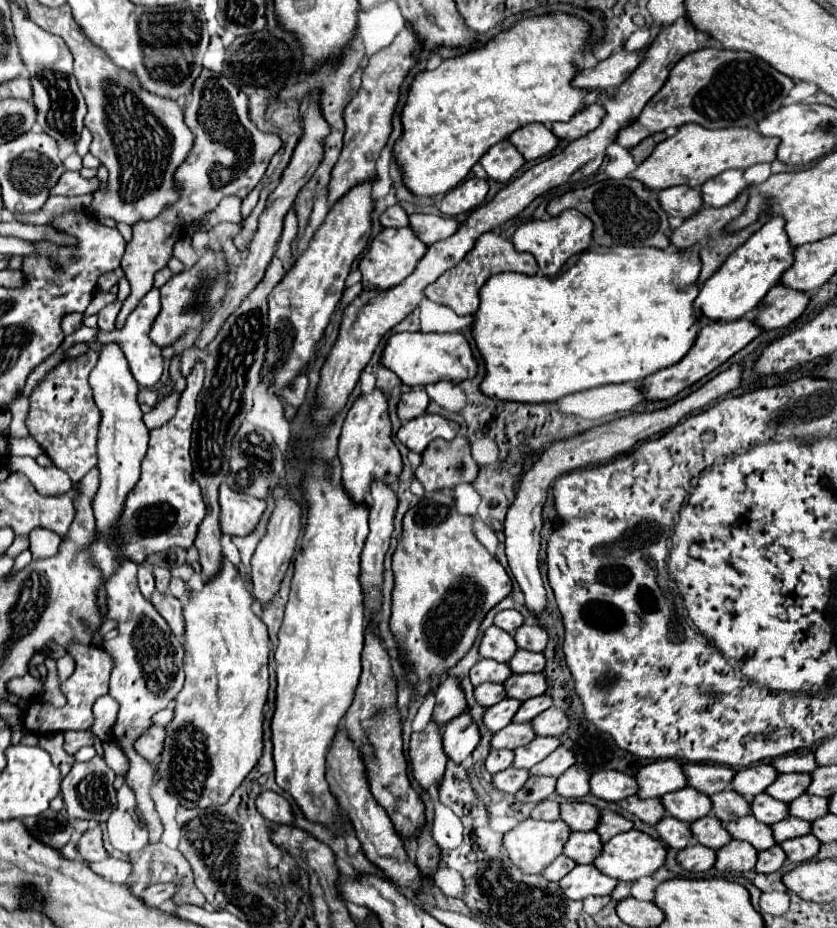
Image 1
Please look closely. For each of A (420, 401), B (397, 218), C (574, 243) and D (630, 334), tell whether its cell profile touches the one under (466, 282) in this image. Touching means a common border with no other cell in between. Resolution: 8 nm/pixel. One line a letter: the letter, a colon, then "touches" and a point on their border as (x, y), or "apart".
A: apart
B: apart
C: touches (528, 253)
D: touches (500, 273)

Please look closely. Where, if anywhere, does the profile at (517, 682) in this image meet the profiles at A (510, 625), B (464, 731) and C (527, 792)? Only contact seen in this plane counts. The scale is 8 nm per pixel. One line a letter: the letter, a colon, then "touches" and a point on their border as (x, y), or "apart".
A: apart
B: apart
C: apart

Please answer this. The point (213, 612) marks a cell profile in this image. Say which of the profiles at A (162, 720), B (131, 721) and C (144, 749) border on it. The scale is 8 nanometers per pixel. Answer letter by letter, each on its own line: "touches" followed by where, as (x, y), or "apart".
A: touches (172, 714)
B: touches (183, 671)
C: touches (162, 745)

